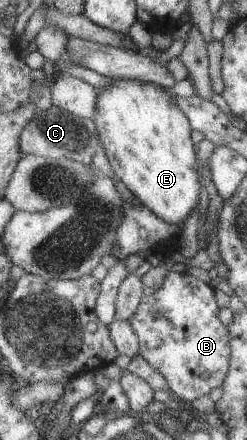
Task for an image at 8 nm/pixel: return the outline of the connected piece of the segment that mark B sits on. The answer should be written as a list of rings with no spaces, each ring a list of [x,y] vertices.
[[[169,271],[163,284],[157,288],[143,287],[141,302],[129,324],[138,338],[138,355],[147,361],[167,382],[172,398],[186,407],[199,396],[207,395],[213,388],[222,386],[229,364],[229,334],[217,318],[219,306],[213,294],[214,289],[192,275]]]

